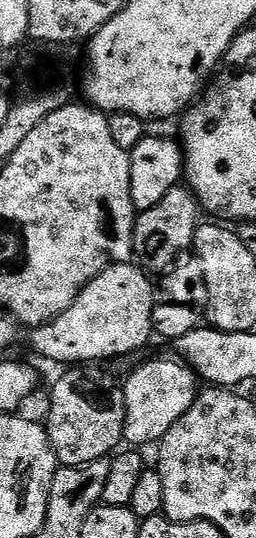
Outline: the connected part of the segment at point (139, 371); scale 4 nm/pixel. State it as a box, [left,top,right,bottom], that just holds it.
[122,360,198,445]

